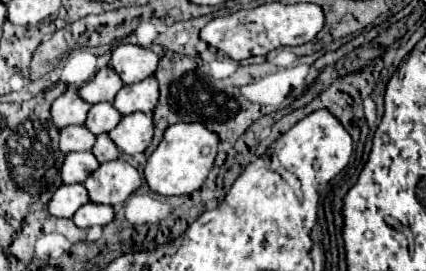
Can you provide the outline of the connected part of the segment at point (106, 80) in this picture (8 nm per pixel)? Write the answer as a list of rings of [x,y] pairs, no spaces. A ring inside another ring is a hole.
[[[103,67],[89,83],[85,83],[79,89],[79,95],[87,103],[101,103],[101,101],[109,101],[111,103],[121,87],[123,87],[121,77],[111,67]]]

